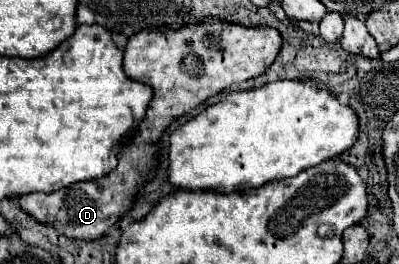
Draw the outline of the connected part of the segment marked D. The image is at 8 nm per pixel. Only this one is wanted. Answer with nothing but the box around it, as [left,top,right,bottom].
[20,18,282,240]

